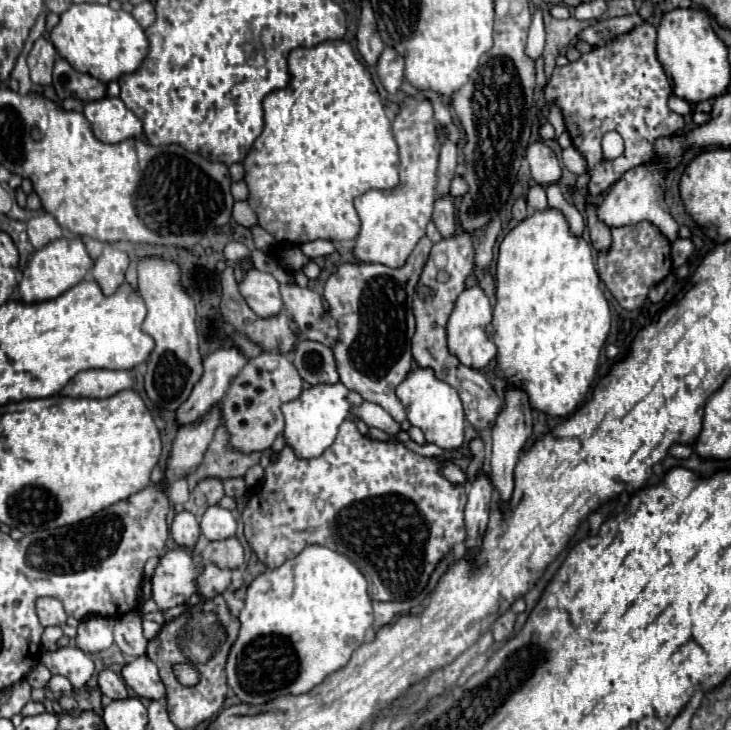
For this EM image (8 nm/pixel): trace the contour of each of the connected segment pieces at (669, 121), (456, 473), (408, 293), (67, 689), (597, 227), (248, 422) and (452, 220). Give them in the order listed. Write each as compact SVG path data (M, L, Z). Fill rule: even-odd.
M648 23L634 27L604 47L594 47L566 67L556 67L544 93L548 103L556 101L560 105L572 143L588 161L592 175L588 191L592 195L606 191L624 171L648 163L654 155L652 143L656 137L684 129L684 119L668 109L672 87L656 57L656 27ZM606 131L618 131L624 139L624 153L612 161L602 157L600 141Z
M444 463L444 465L442 465L442 475L444 475L448 481L452 481L452 483L462 483L462 485L468 483L466 473L464 473L460 467L456 467L454 463Z
M422 237L406 263L398 269L380 263L342 263L324 285L328 311L340 327L338 343L332 347L340 383L352 391L358 391L364 401L380 405L398 423L406 419L406 411L394 391L412 369L412 295L426 265L430 247L432 241Z
M58 675L58 677L52 677L52 679L50 679L50 683L46 685L46 689L54 691L54 693L72 693L74 687L70 685L70 681L68 681L66 677Z
M588 205L586 207L586 217L588 217L588 229L590 229L590 239L592 239L594 249L606 251L610 247L610 243L612 243L610 227L598 219L598 207Z
M264 351L260 357L250 359L222 399L222 415L224 425L230 431L230 447L240 453L264 451L272 447L276 435L283 432L285 426L280 405L296 399L302 387L302 377L298 375L290 357Z
M444 197L444 199L436 201L434 223L436 223L438 231L442 233L442 237L452 237L456 233L458 223L456 223L456 207L454 207L452 197Z

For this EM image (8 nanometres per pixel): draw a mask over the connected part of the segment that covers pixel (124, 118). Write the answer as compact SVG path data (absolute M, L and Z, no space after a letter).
M102 97L84 105L94 135L104 143L120 143L142 135L142 121L122 103L120 97Z

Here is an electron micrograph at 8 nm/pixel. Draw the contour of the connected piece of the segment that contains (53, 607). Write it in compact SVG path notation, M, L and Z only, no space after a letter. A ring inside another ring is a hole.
M42 597L36 603L36 613L38 619L42 623L42 627L50 627L50 625L64 625L66 623L66 611L62 607L62 603L54 597Z

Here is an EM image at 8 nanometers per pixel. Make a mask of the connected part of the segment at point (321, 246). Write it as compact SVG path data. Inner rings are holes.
M318 239L318 241L302 243L302 245L300 245L300 251L302 251L306 257L316 259L316 257L324 257L324 255L334 253L336 249L334 249L334 245L332 245L330 241L322 241L322 239Z

